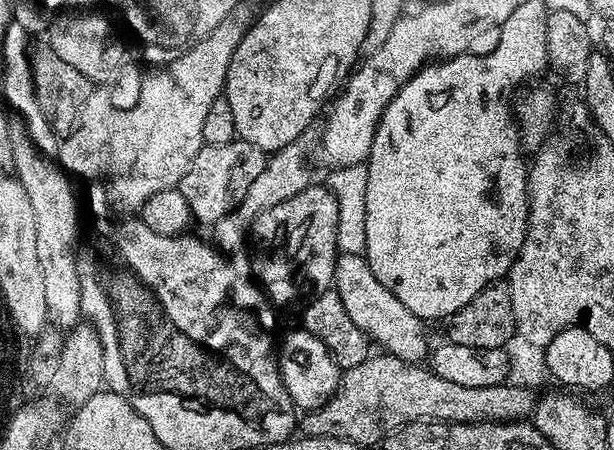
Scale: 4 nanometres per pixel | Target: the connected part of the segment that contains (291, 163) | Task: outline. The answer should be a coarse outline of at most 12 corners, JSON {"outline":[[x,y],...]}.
{"outline":[[301,138],[274,154],[246,198],[211,225],[210,240],[239,253],[259,212],[311,185]]}

